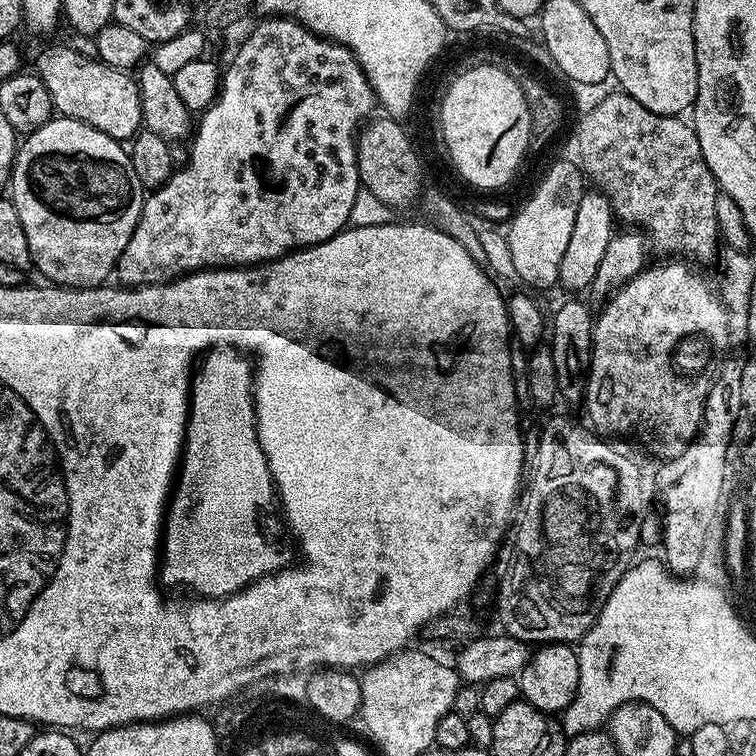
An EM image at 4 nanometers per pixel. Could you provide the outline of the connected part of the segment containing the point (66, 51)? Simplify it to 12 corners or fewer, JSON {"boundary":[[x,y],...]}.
{"boundary":[[48,48],[38,75],[60,116],[131,141],[137,81]]}

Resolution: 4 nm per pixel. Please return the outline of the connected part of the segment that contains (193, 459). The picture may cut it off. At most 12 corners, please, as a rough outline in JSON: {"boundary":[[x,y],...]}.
{"boundary":[[253,361],[190,380],[163,583],[230,596],[282,567]]}

